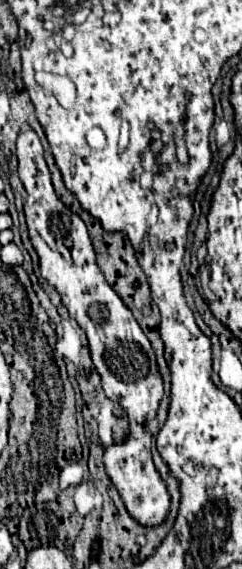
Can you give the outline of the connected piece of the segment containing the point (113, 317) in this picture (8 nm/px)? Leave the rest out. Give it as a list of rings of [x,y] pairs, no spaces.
[[[23,127],[17,137],[19,179],[25,185],[27,199],[23,203],[27,229],[33,249],[39,255],[39,269],[61,295],[69,315],[79,323],[89,339],[93,365],[103,381],[105,395],[119,403],[125,411],[129,431],[123,443],[111,443],[103,449],[103,465],[111,483],[119,491],[129,515],[141,525],[161,525],[169,513],[169,493],[151,459],[151,435],[155,415],[163,397],[161,381],[151,375],[155,357],[149,339],[141,331],[133,313],[121,297],[107,285],[95,263],[95,251],[85,223],[71,213],[55,195],[51,175],[43,157],[43,145],[31,127]]]

